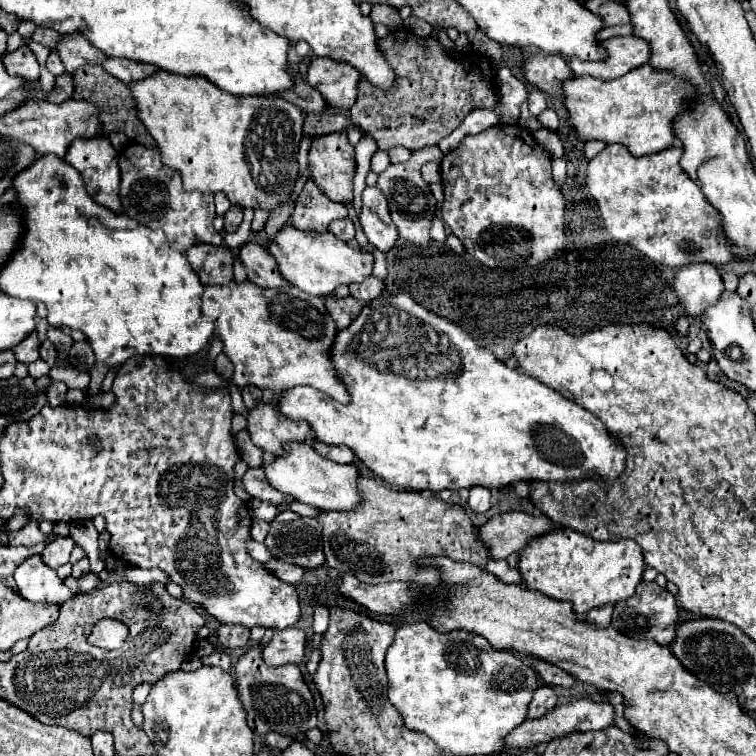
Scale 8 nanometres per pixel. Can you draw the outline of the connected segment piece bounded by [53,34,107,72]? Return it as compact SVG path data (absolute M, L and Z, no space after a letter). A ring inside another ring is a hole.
M69 34L61 36L57 46L53 48L61 56L61 62L65 64L67 72L75 72L79 66L91 62L91 64L101 64L107 56L101 54L97 48L93 48L85 38L79 34Z

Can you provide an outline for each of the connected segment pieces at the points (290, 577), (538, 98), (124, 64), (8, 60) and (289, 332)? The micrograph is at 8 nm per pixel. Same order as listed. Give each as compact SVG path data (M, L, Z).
M269 560L265 566L269 566L271 572L275 572L283 582L289 582L289 584L297 584L305 570L301 570L301 566L293 566L289 562L281 562L281 560Z
M533 90L533 92L529 94L527 104L529 104L529 112L531 112L533 116L539 116L539 114L547 108L547 98L545 98L545 94L543 94L541 90Z
M107 58L101 66L103 66L109 74L113 74L115 78L123 80L125 84L129 84L129 82L133 82L133 80L147 78L147 76L153 72L151 64L133 62L133 60L127 60L127 58Z
M21 46L15 52L5 54L3 62L5 62L5 68L7 68L7 72L11 76L21 76L21 78L25 78L29 82L39 80L39 62L37 62L35 54L27 46Z
M249 280L225 284L225 286L205 286L203 290L203 314L209 316L215 324L215 336L223 342L223 352L229 356L229 360L235 366L233 382L237 388L243 388L247 384L253 384L261 390L273 390L283 392L293 386L305 384L311 388L317 388L337 402L349 402L349 394L345 386L337 380L337 374L333 370L333 364L329 360L329 348L335 338L335 322L327 314L323 306L323 298L305 294L303 290L297 290L297 286L281 286L281 288L261 288Z

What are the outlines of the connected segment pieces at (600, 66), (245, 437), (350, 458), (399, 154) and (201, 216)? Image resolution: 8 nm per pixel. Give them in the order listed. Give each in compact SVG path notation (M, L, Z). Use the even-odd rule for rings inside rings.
M617 36L603 42L609 52L609 58L603 62L581 62L579 58L569 58L569 68L575 76L593 76L599 80L619 78L633 68L649 64L651 46L643 38L637 36Z
M241 430L239 434L235 434L235 444L237 444L237 452L239 452L241 460L245 460L249 468L263 466L263 450L259 450L251 442L251 436L247 430Z
M317 442L315 450L317 450L317 454L327 456L329 460L333 460L337 464L351 464L357 460L357 456L353 454L353 450L349 450L349 446L325 446L325 444Z
M395 146L395 148L387 150L387 152L389 152L389 160L391 160L393 164L407 162L407 160L409 160L409 156L412 154L410 150L405 150L405 148L401 148L401 146Z
M131 144L119 154L119 168L121 168L121 206L125 206L125 214L131 216L133 220L157 230L161 228L167 236L169 246L179 252L187 252L195 244L213 244L219 246L223 244L223 238L219 232L213 228L215 220L215 204L211 194L197 194L197 192L185 192L181 186L181 176L177 170L171 170L161 162L161 154L157 148L149 150L141 144Z

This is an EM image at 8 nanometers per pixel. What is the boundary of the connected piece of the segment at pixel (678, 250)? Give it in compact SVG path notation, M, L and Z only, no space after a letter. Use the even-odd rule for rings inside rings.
M609 144L587 166L589 194L599 206L607 232L617 242L637 248L647 258L661 262L665 266L671 266L671 268L681 268L683 262L711 262L715 266L727 264L733 260L733 256L727 248L729 244L721 230L721 216L707 202L701 188L679 166L681 154L683 154L681 146L671 146L671 148L655 152L655 154L633 156L633 154L629 154L629 150L625 150L625 146Z

